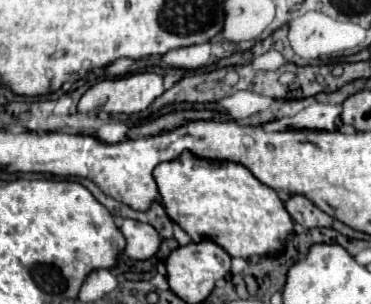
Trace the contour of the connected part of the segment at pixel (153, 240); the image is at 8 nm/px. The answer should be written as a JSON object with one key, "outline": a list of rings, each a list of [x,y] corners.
{"outline":[[[126,218],[120,230],[126,238],[126,250],[124,250],[126,256],[134,260],[148,260],[158,252],[162,238],[150,224],[142,224],[138,220]]]}

